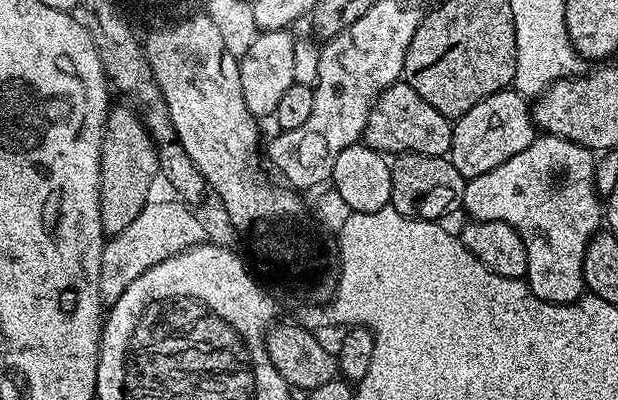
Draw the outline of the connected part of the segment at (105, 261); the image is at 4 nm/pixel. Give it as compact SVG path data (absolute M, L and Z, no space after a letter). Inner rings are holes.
M172 198L149 201L142 212L138 212L136 219L122 228L122 232L111 235L105 241L98 272L98 288L105 303L118 301L122 292L126 292L126 288L148 270L178 257L184 250L205 245L203 224L188 211L191 209L183 201Z

